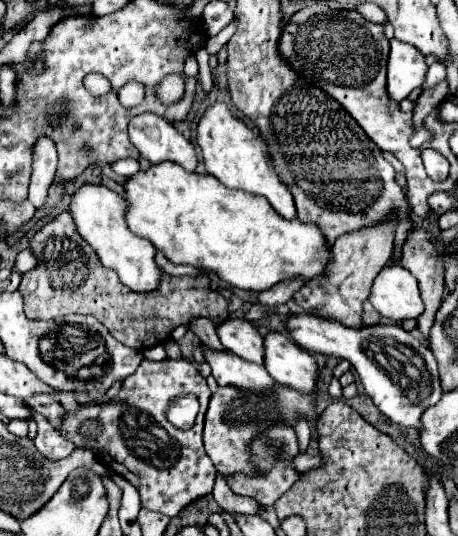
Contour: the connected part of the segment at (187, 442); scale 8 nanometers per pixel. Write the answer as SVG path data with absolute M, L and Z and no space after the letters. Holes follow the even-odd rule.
M143 360L139 368L123 380L123 400L105 402L105 404L83 404L75 412L69 412L61 418L61 436L71 440L77 448L89 448L99 454L99 458L107 464L109 472L115 472L129 480L141 494L141 504L147 510L161 512L165 516L177 516L189 502L211 494L217 470L209 460L201 432L203 432L203 416L207 410L207 402L211 390L205 378L199 374L191 360L161 360L151 362ZM181 392L193 392L201 404L199 416L189 430L173 428L165 416L165 408L173 396ZM87 418L99 418L103 422L103 432L99 440L85 440L79 436L77 428Z

